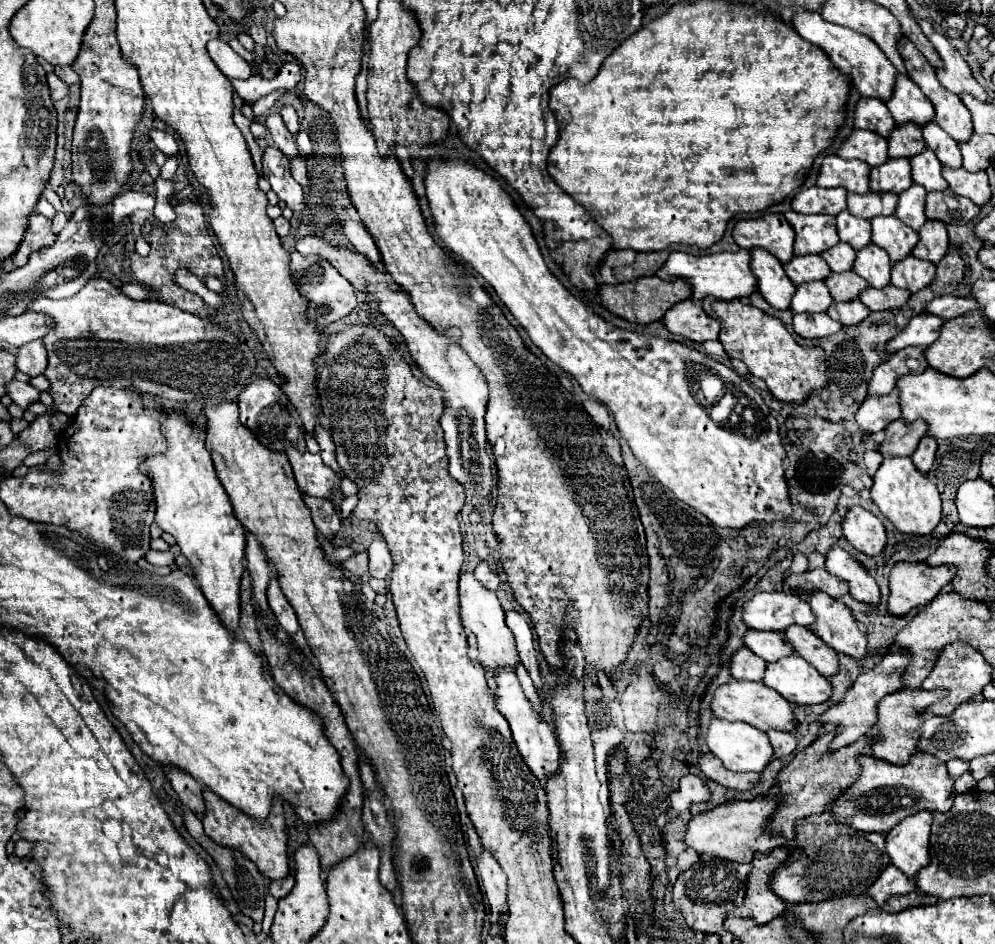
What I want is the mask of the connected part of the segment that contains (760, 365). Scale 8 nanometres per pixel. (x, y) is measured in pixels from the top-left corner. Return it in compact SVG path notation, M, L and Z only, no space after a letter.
M707 296L703 300L705 312L709 316L721 320L719 340L729 358L743 360L749 372L761 380L765 380L771 394L783 402L801 402L811 390L819 390L827 380L825 352L821 346L799 346L793 336L785 330L783 322L775 316L765 314L763 310L751 306L743 300L719 300L715 296Z

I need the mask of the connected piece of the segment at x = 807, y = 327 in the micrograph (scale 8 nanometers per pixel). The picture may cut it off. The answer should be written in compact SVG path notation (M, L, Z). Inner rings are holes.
M825 312L817 314L795 314L793 328L803 338L821 338L841 330L841 322L829 318Z

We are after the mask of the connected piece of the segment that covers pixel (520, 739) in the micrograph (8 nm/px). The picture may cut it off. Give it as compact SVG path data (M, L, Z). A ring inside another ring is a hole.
M501 666L493 676L493 688L495 688L495 708L505 716L505 720L511 726L513 740L525 758L525 764L533 770L537 778L547 778L549 774L557 772L559 768L559 746L555 740L555 734L551 730L551 724L545 722L545 718L533 708L529 698L525 696L521 682L517 678L517 672L513 666Z

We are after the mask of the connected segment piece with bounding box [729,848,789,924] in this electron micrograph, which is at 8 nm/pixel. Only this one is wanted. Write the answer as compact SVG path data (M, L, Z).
M775 848L767 854L757 852L757 856L753 856L753 862L751 862L753 868L747 878L745 902L739 908L735 908L733 912L729 912L729 916L751 918L751 920L755 920L755 924L767 924L785 912L787 904L769 890L767 882L769 882L771 872L775 868L779 868L779 864L787 858L787 854L789 854L789 850Z

